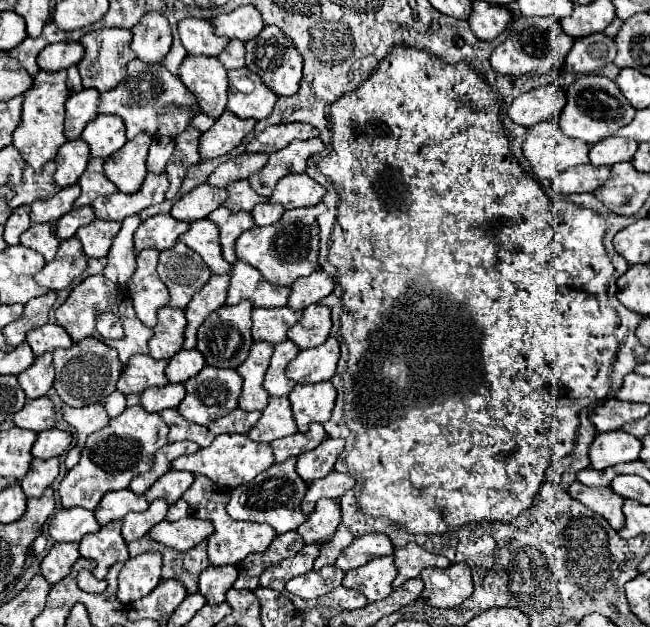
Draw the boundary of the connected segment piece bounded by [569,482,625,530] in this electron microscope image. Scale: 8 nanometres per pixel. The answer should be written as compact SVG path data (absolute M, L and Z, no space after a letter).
M573 482L569 486L569 494L571 494L571 498L579 500L593 512L601 514L615 530L623 528L625 518L623 518L621 508L623 508L625 498L615 494L609 486L607 488L589 488L589 486L583 486L581 482Z

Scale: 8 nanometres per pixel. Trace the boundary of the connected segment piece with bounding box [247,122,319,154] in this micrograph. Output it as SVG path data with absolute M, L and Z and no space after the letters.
M277 124L277 126L269 126L265 128L259 136L251 138L251 142L247 144L247 152L277 152L281 148L285 148L291 140L311 140L317 138L319 130L315 130L311 124Z

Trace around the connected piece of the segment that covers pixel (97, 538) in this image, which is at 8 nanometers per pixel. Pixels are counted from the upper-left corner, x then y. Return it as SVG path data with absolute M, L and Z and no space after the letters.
M121 520L109 522L107 526L101 526L101 530L87 534L79 544L79 554L97 562L93 574L103 580L113 564L125 562L129 558L127 544L121 536Z

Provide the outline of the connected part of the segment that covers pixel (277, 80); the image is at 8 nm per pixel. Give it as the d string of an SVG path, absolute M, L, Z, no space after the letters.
M265 26L265 30L249 40L247 44L247 68L263 78L263 82L277 94L277 96L291 96L299 90L301 82L301 68L303 68L303 56L295 50L295 44L283 30L277 26Z

